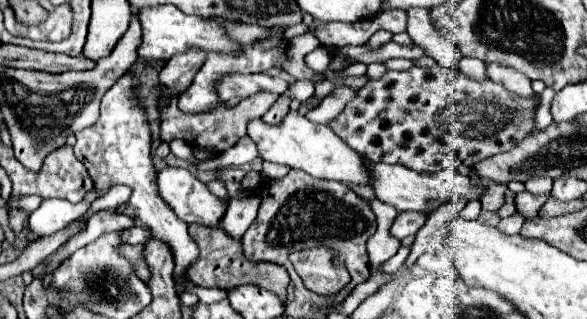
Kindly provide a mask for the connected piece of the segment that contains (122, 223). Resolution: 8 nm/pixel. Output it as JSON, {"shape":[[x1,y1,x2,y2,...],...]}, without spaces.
{"shape":[[99,210,97,214,93,214,87,220,87,228,79,236,75,236,61,250,57,250,57,254,53,256,53,260,45,268,45,272,53,272,61,264,61,260,65,260,67,256,71,256,75,250,87,246,89,242,97,240,99,236,109,234,109,232,119,232,119,230,125,230,125,228,131,228,131,226,135,226,133,218,127,218,123,214,113,214,111,210]]}

